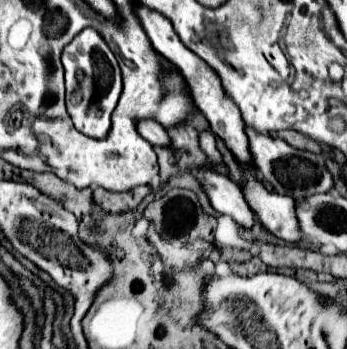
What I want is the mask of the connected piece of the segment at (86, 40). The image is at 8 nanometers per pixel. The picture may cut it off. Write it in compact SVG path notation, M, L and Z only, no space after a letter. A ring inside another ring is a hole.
M86 27L64 47L62 65L66 71L66 109L74 127L92 139L104 139L112 127L112 113L122 91L120 67L112 49L96 29Z

